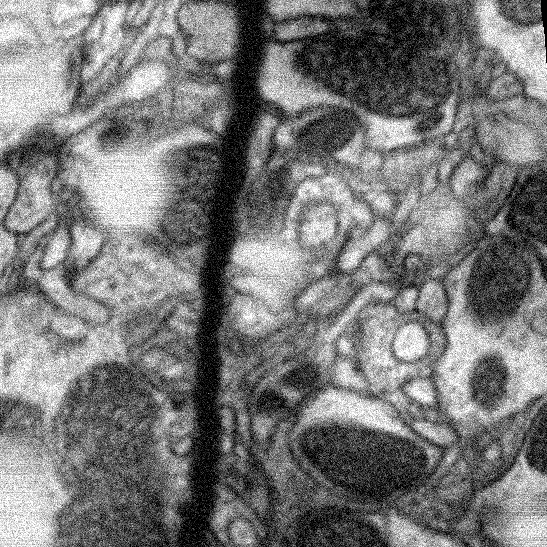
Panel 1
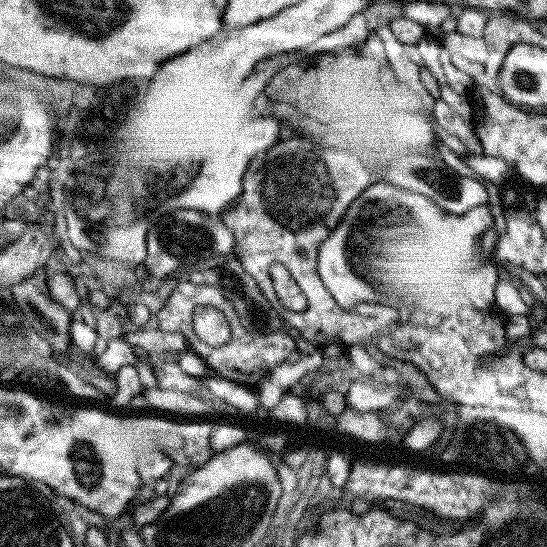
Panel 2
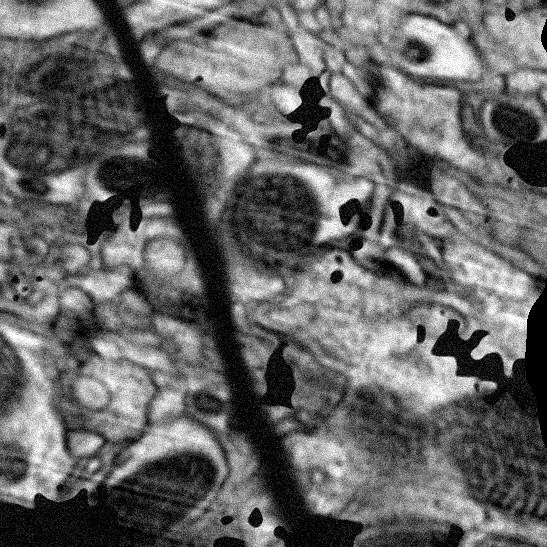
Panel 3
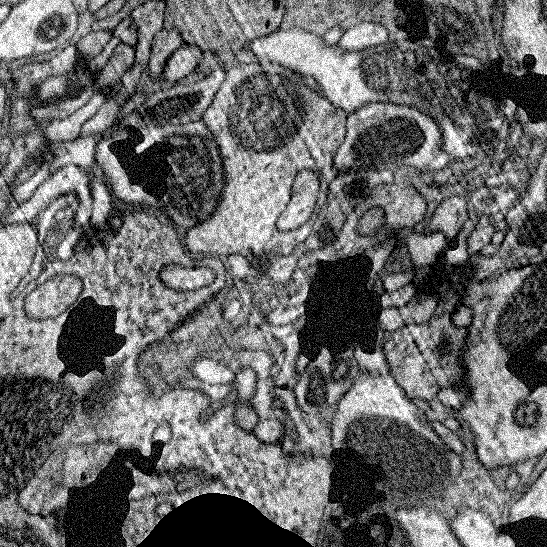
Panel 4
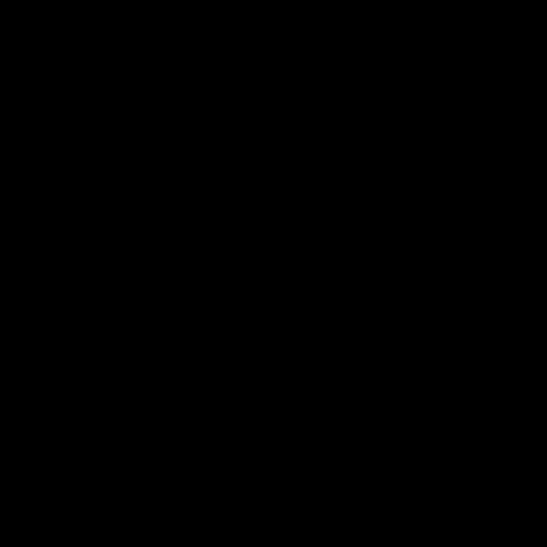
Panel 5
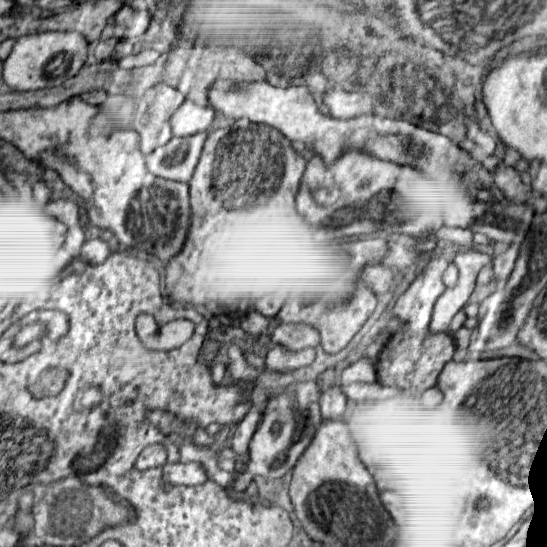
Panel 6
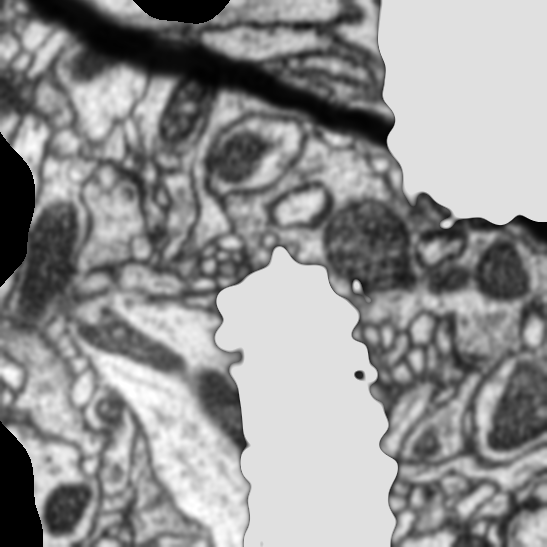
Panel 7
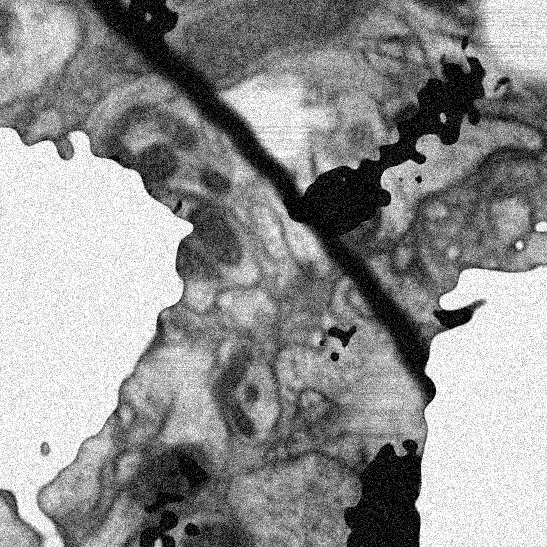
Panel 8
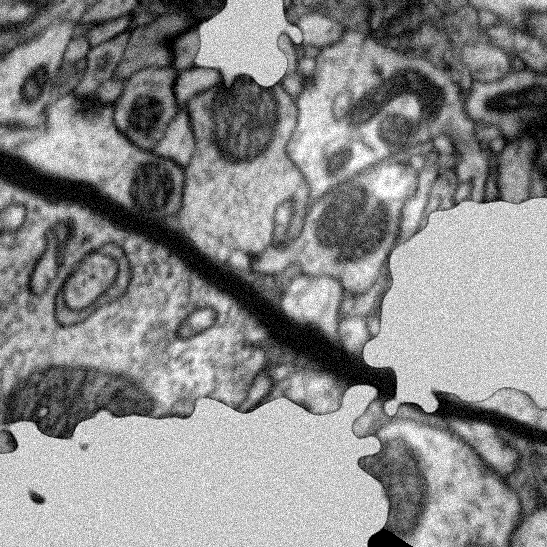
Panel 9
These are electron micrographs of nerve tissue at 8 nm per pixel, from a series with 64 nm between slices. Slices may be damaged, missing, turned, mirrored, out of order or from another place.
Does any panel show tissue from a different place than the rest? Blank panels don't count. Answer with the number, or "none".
7

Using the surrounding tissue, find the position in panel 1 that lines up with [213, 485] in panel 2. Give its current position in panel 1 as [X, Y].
[358, 414]

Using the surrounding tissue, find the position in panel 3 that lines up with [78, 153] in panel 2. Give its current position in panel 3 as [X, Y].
[13, 104]

